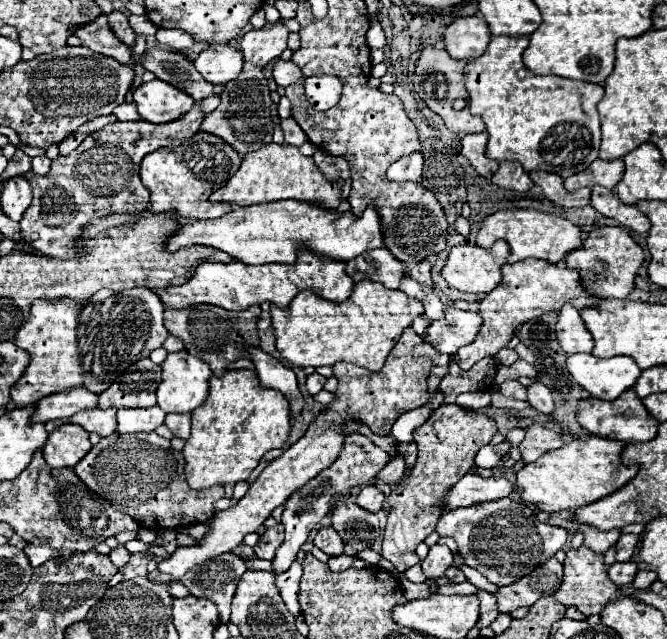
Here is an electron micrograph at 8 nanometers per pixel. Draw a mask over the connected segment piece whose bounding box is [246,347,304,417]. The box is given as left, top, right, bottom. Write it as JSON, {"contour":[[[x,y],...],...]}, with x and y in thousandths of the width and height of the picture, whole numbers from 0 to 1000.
{"contour":[[[369,543],[369,549],[375,552],[375,562],[378,562],[381,574],[384,574],[390,603],[399,606],[399,609],[414,609],[414,612],[426,615],[432,621],[432,628],[435,628],[438,653],[450,649],[450,640],[456,637],[456,624],[450,618],[441,581],[426,574],[417,562],[396,552],[390,543]]]}

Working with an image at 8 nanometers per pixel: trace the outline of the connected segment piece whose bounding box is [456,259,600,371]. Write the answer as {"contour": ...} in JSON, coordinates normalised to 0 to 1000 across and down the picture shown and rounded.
{"contour":[[[789,405],[789,408],[771,412],[771,415],[756,415],[753,418],[753,446],[720,471],[717,487],[726,499],[726,509],[711,537],[687,546],[687,552],[684,552],[687,571],[696,581],[702,581],[714,565],[720,565],[726,559],[741,559],[753,543],[762,540],[762,534],[768,531],[768,521],[783,505],[801,499],[801,496],[810,496],[813,490],[822,490],[822,487],[840,487],[843,477],[852,471],[867,487],[900,477],[897,465],[879,459],[879,452],[873,449],[873,440],[870,440],[870,427],[864,421],[852,421],[843,415],[825,415],[819,408],[801,408],[801,405]]]}

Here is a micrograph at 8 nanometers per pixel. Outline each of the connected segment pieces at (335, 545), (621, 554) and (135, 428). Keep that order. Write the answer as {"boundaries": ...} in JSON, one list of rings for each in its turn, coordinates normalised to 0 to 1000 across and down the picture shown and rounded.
{"boundaries":[[[[483,825],[471,840],[471,853],[495,872],[507,872],[516,865],[516,847],[498,825]]],[[[933,837],[924,850],[924,878],[945,878],[957,859],[960,837]]],[[[234,634],[225,640],[180,640],[177,678],[222,678],[246,662],[249,646]]]]}

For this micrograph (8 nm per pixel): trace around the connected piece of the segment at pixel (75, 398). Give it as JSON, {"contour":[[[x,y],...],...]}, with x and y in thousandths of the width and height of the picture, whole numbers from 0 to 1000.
{"contour":[[[114,606],[72,618],[63,628],[57,628],[51,659],[69,662],[75,656],[102,656],[117,643],[144,640],[144,637],[147,637],[147,618],[132,612],[129,606]]]}

